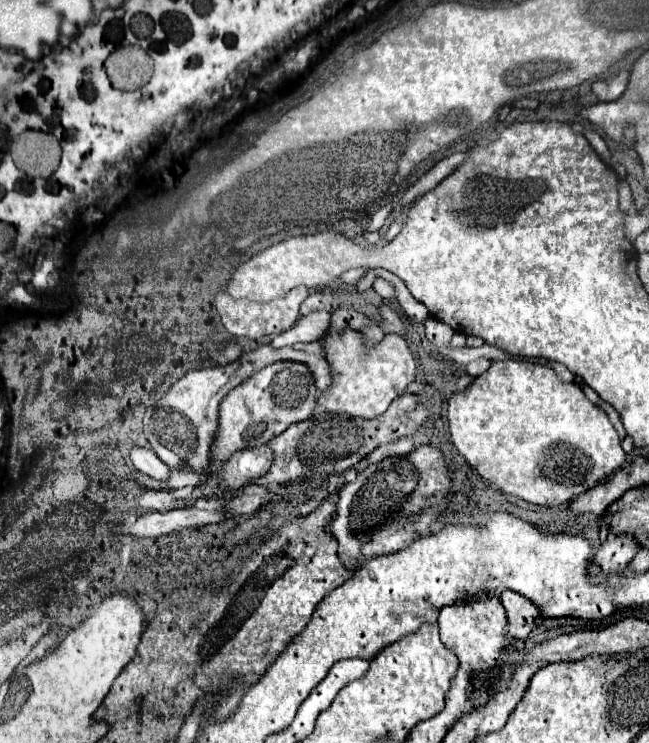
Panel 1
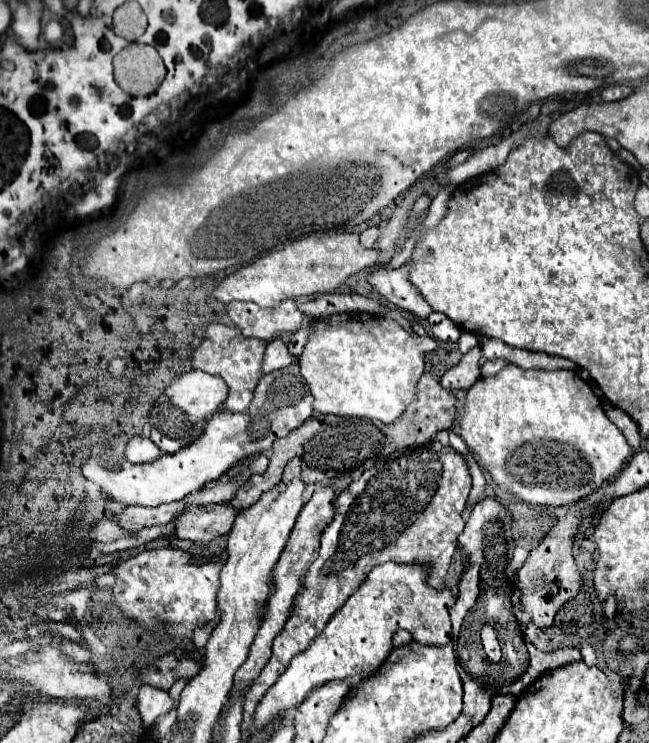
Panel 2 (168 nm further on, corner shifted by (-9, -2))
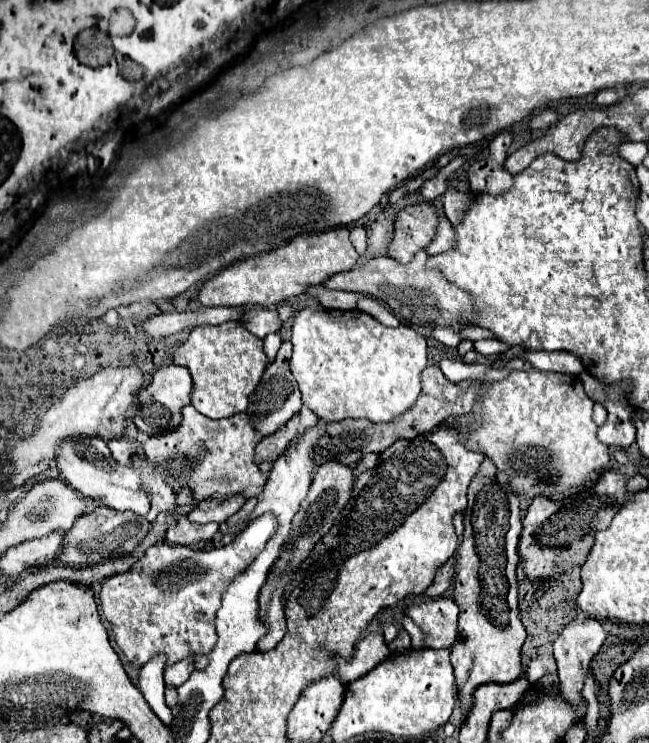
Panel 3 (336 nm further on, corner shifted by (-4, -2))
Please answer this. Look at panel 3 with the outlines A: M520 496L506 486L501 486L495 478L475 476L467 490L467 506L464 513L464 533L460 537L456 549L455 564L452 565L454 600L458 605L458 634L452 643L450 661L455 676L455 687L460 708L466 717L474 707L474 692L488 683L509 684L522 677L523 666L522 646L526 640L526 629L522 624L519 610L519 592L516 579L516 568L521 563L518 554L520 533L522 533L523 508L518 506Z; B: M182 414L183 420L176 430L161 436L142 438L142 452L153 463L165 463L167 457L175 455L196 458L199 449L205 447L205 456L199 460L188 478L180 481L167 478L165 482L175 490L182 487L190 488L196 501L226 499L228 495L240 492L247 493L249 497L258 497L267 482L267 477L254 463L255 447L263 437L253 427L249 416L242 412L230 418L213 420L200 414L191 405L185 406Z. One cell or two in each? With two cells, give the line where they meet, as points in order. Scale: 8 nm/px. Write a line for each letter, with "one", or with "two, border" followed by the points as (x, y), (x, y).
A: one
B: one

